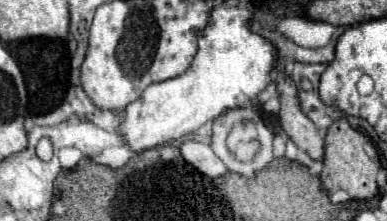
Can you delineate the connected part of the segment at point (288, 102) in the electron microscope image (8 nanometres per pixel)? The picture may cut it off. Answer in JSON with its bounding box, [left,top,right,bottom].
[277,70,323,160]

